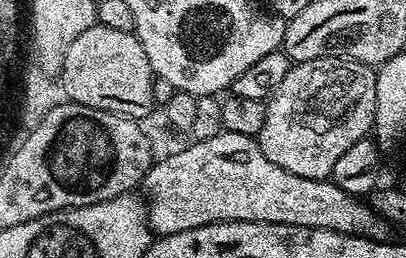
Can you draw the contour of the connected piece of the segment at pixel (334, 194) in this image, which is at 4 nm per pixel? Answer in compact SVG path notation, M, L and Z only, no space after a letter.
M221 131L213 138L197 140L188 145L184 152L175 152L168 160L156 159L143 179L141 188L142 191L147 191L147 225L156 237L181 234L181 230L197 230L197 226L221 222L257 222L337 230L341 234L364 236L370 240L388 239L387 221L366 199L351 196L331 183L330 179L301 178L297 174L281 170L281 166L273 166L273 162L269 162L269 158L265 158L265 154L259 149L256 137Z

